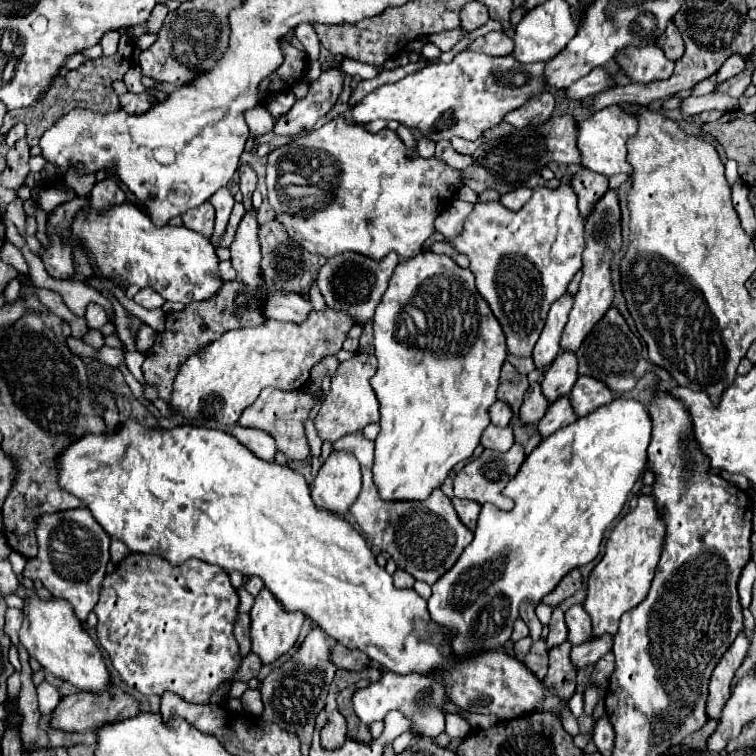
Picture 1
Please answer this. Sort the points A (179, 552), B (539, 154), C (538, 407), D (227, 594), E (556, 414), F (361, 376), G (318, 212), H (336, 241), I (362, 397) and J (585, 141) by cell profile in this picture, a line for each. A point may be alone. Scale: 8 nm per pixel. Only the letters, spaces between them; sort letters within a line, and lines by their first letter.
A
B
C
D
E
F I
G H
J

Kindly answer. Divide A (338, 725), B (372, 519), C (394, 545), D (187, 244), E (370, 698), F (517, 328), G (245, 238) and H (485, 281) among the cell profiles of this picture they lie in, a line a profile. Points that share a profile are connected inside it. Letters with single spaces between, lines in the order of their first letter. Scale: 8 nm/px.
A
B C
D
E
F H
G

